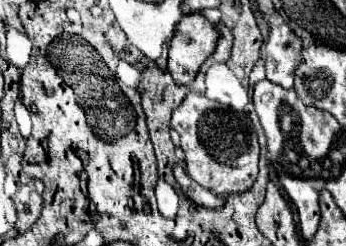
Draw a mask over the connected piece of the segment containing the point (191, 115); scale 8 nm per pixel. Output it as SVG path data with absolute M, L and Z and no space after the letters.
M189 92L179 108L173 110L171 126L181 138L185 172L197 184L219 196L241 194L253 186L257 178L259 144L247 114L235 112L219 102L211 102L203 94Z

